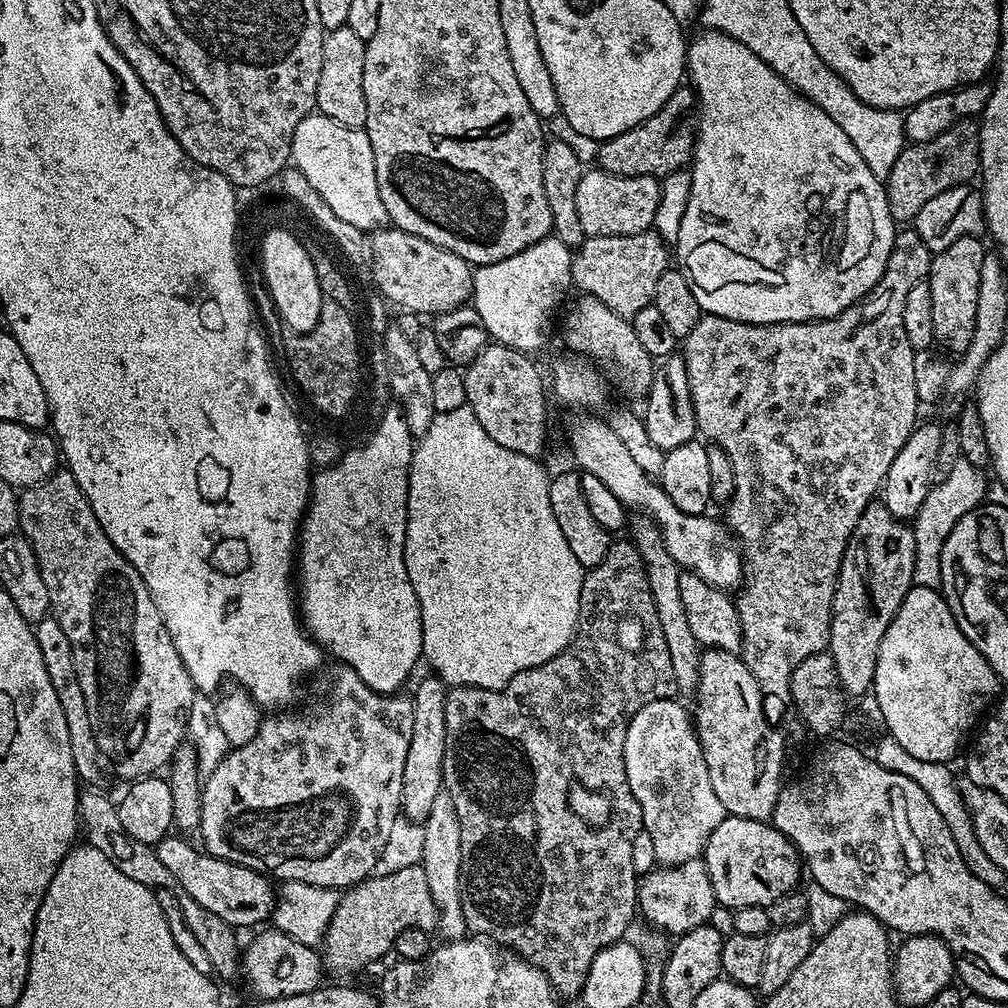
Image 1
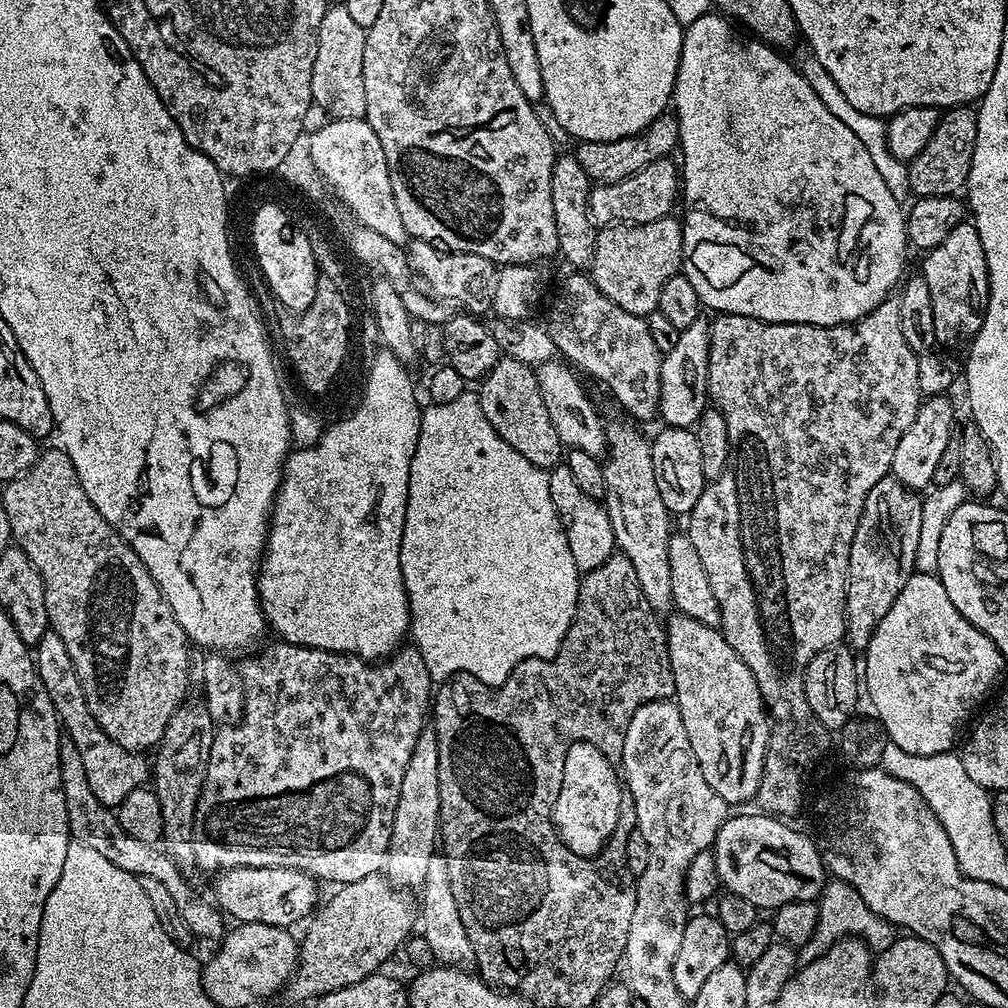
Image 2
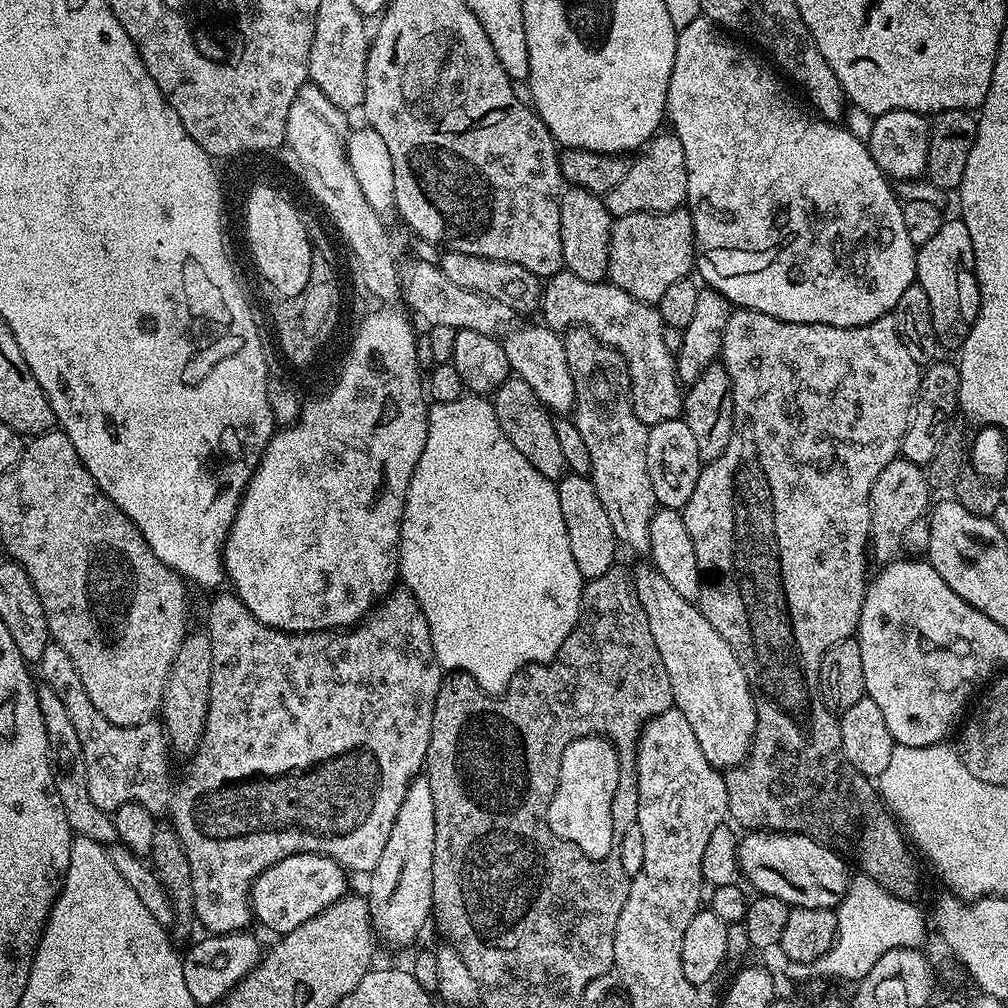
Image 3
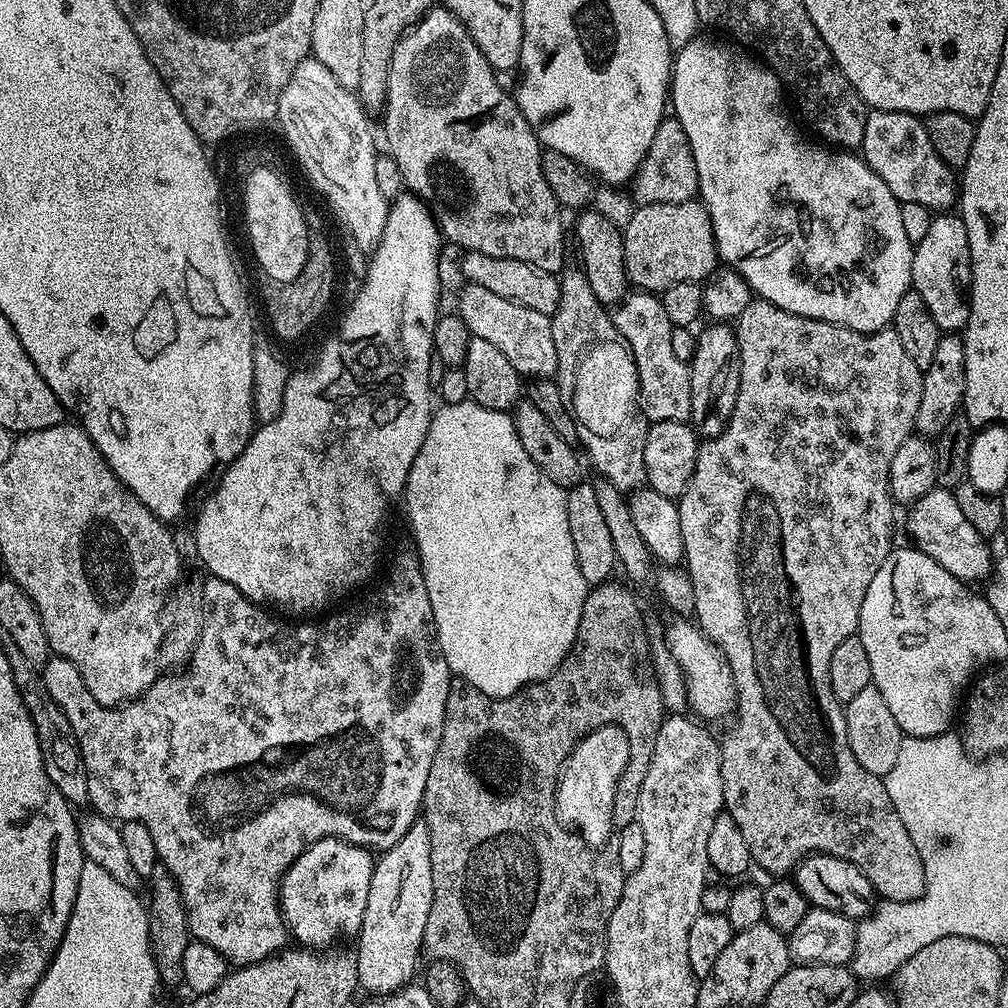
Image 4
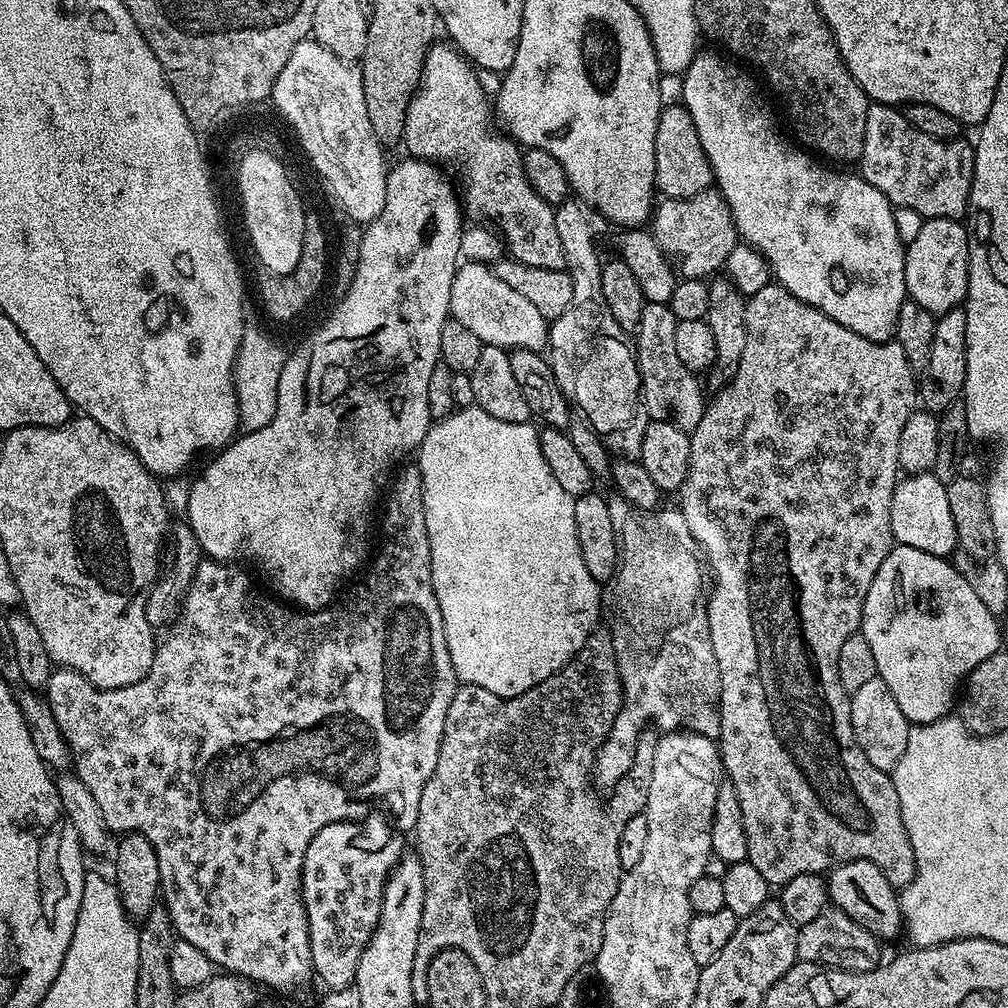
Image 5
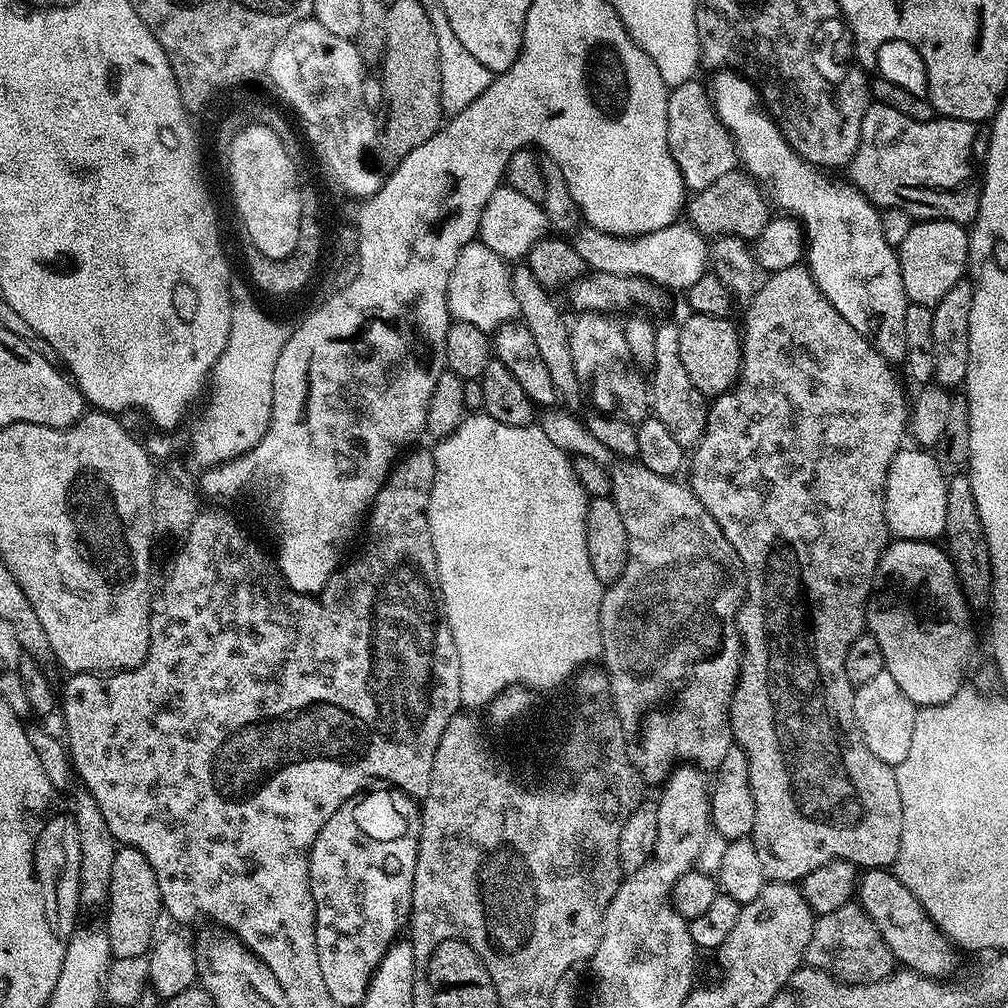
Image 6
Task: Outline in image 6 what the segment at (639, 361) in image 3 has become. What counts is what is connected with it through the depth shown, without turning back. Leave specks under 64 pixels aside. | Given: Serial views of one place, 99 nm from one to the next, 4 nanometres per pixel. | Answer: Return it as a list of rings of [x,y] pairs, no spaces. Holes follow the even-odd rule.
[[[679,323],[656,324],[654,338],[654,362],[650,369],[650,408],[656,417],[670,430],[670,434],[686,450],[696,447],[702,438],[705,426],[708,425],[709,401],[690,382],[686,366],[682,366],[682,354],[678,354]]]

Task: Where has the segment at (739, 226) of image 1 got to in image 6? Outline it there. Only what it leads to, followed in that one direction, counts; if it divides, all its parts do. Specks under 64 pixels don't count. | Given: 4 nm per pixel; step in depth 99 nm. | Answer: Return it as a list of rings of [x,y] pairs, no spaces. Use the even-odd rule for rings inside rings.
[[[720,70],[713,76],[716,77],[710,83],[712,104],[716,116],[736,143],[739,163],[763,189],[767,199],[784,211],[781,213],[798,221],[806,241],[806,267],[818,290],[822,290],[834,310],[838,310],[882,358],[890,362],[903,361],[906,354],[904,323],[910,301],[902,286],[897,249],[882,238],[881,209],[871,204],[851,182],[831,180],[827,171],[797,156],[784,136],[768,136],[777,131],[776,122],[768,115],[752,81],[731,70]],[[776,144],[784,152],[775,152]]]

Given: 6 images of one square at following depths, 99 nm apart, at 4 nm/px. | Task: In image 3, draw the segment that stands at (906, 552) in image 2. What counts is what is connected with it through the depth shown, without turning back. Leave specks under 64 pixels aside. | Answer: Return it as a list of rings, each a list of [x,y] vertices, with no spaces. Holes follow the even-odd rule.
[[[897,458],[888,463],[886,470],[878,474],[870,494],[870,507],[872,507],[870,544],[874,552],[880,556],[888,556],[884,558],[892,558],[899,553],[896,551],[899,550],[904,535],[915,526],[916,519],[920,515],[923,517],[929,511],[928,495],[930,495],[928,477],[921,465],[903,458]]]

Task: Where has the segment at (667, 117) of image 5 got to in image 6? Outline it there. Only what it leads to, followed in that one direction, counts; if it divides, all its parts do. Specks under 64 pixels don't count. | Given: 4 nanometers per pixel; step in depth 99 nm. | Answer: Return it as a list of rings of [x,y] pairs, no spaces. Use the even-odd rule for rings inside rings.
[[[699,79],[686,82],[682,86],[671,89],[668,94],[668,125],[666,126],[666,138],[670,154],[678,166],[680,176],[684,179],[685,189],[693,193],[701,192],[710,182],[718,182],[722,174],[730,174],[737,167],[736,143],[732,135],[724,128],[723,122],[716,116],[716,110],[712,104],[709,89],[700,85]]]

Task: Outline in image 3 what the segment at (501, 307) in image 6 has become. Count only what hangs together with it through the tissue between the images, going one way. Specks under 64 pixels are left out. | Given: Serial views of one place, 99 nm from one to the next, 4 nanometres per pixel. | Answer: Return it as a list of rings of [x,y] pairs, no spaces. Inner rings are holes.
[[[532,324],[529,328],[513,327],[503,337],[506,358],[510,362],[512,372],[524,380],[526,386],[530,386],[530,390],[534,390],[534,394],[538,394],[541,402],[547,404],[553,413],[571,413],[576,403],[576,387],[570,374],[570,366],[566,362],[563,339],[553,329],[537,324]]]

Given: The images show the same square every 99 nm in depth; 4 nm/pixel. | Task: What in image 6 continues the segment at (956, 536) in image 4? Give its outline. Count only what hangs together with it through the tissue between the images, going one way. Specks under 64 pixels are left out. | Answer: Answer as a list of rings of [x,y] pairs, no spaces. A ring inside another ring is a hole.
[[[919,446],[901,447],[890,462],[884,487],[884,513],[889,533],[898,540],[936,542],[946,526],[946,490],[948,481],[935,455]]]

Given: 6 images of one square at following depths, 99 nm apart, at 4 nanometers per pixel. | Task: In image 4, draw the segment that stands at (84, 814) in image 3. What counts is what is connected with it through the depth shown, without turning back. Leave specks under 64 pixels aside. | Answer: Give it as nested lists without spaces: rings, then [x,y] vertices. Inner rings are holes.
[[[22,650],[10,653],[8,661],[12,671],[11,680],[18,686],[20,695],[24,697],[24,704],[28,707],[30,718],[34,722],[34,730],[38,734],[38,742],[42,750],[46,774],[50,774],[50,782],[54,782],[58,794],[62,794],[62,798],[66,798],[69,804],[73,806],[87,805],[89,803],[88,779],[84,769],[84,759],[80,753],[80,743],[62,706],[58,706],[58,702],[54,702],[54,698],[50,698],[50,690],[46,690],[46,682],[41,669],[32,664],[30,658],[26,658],[26,654],[22,654]]]

